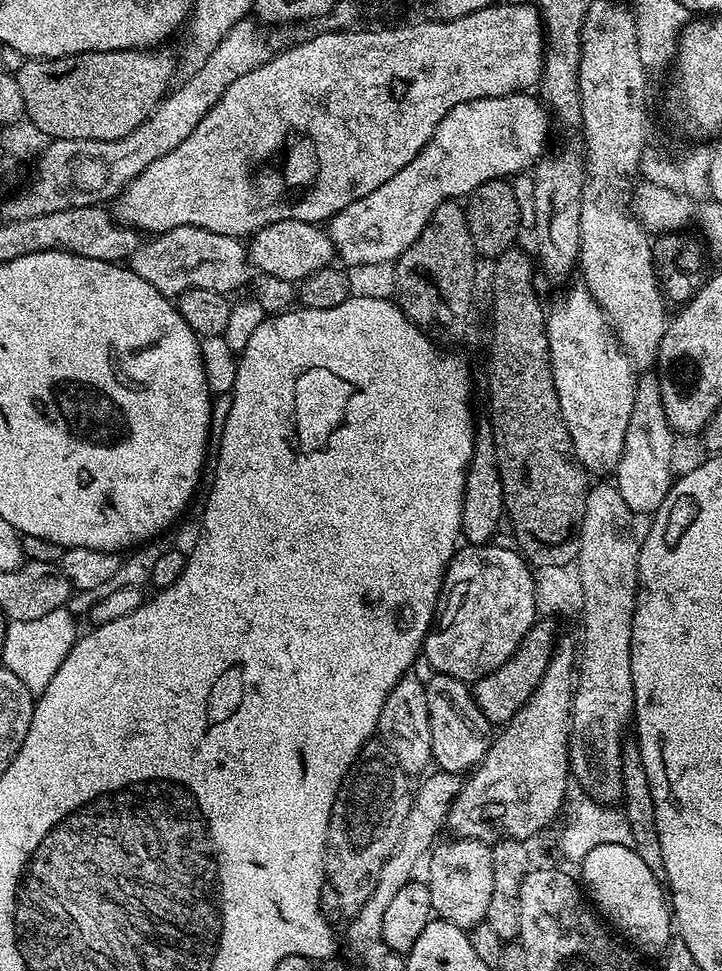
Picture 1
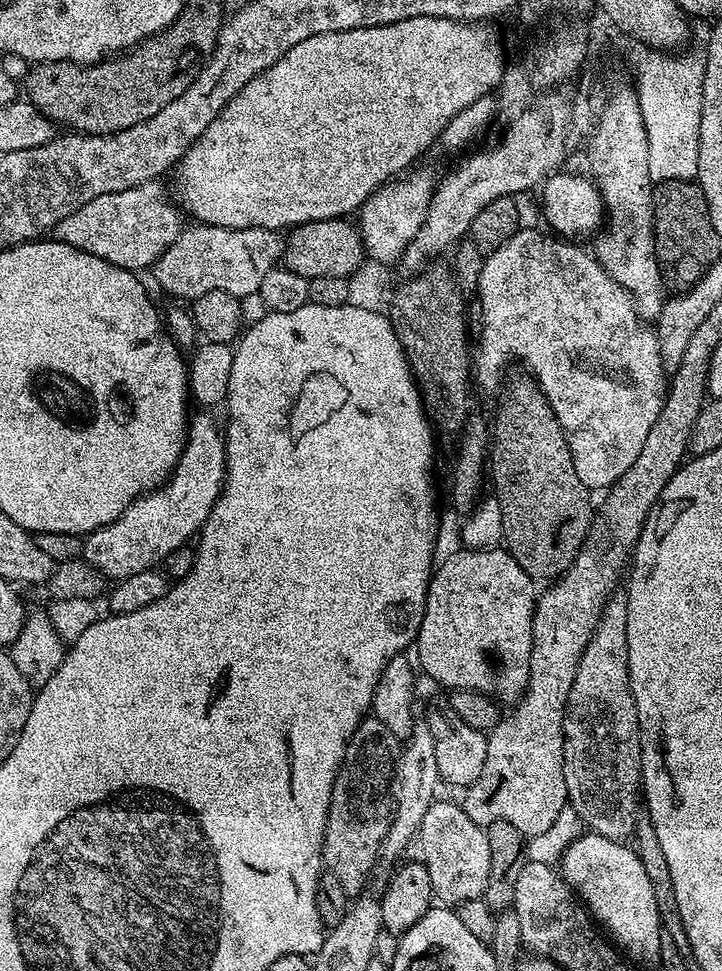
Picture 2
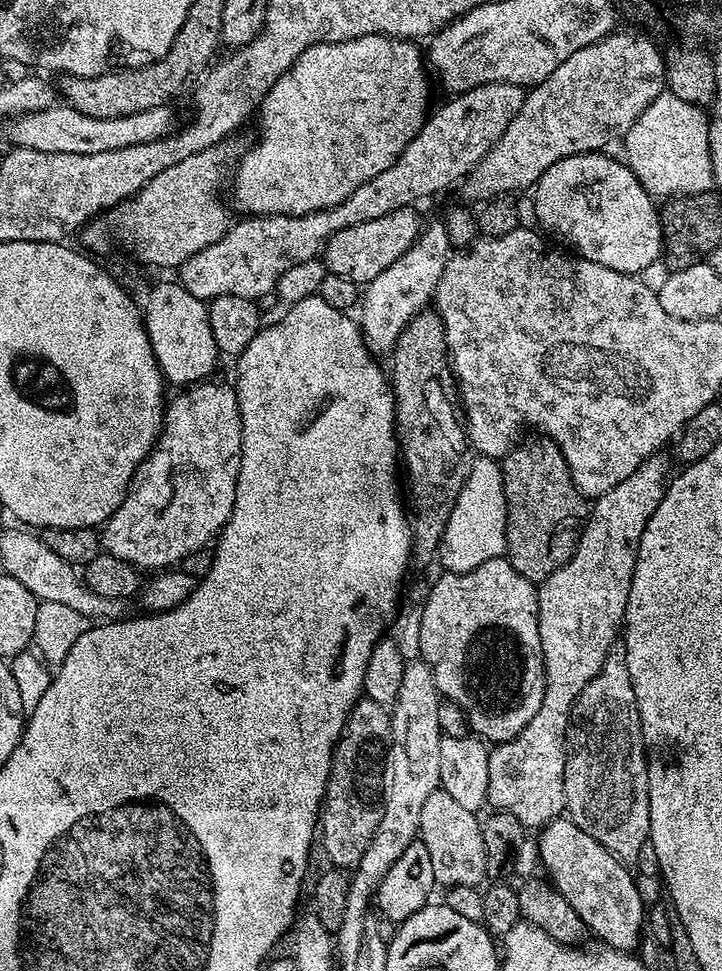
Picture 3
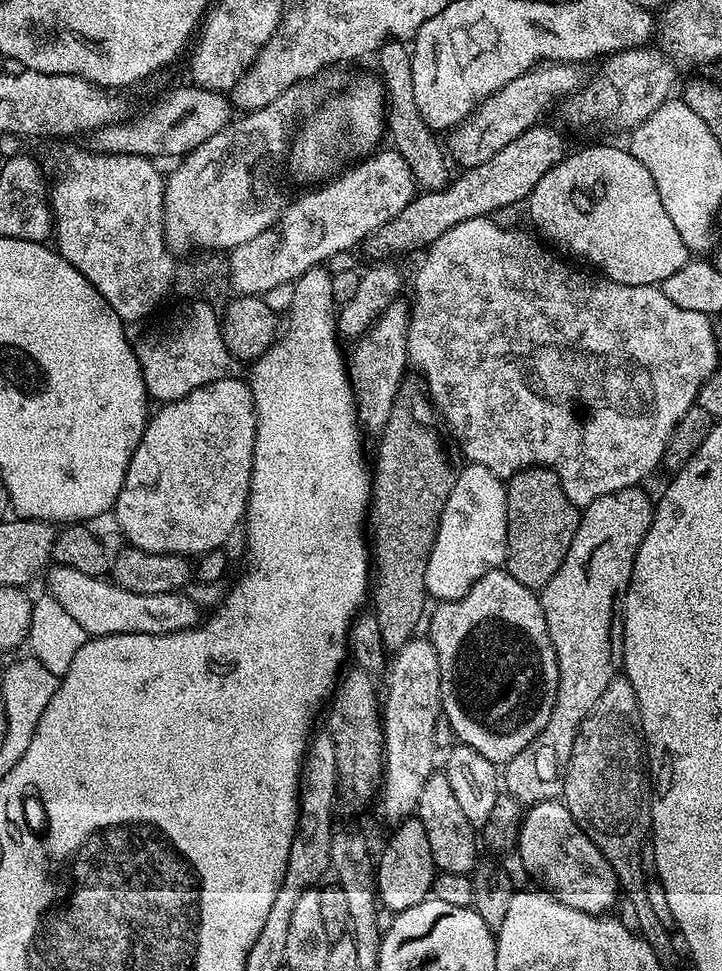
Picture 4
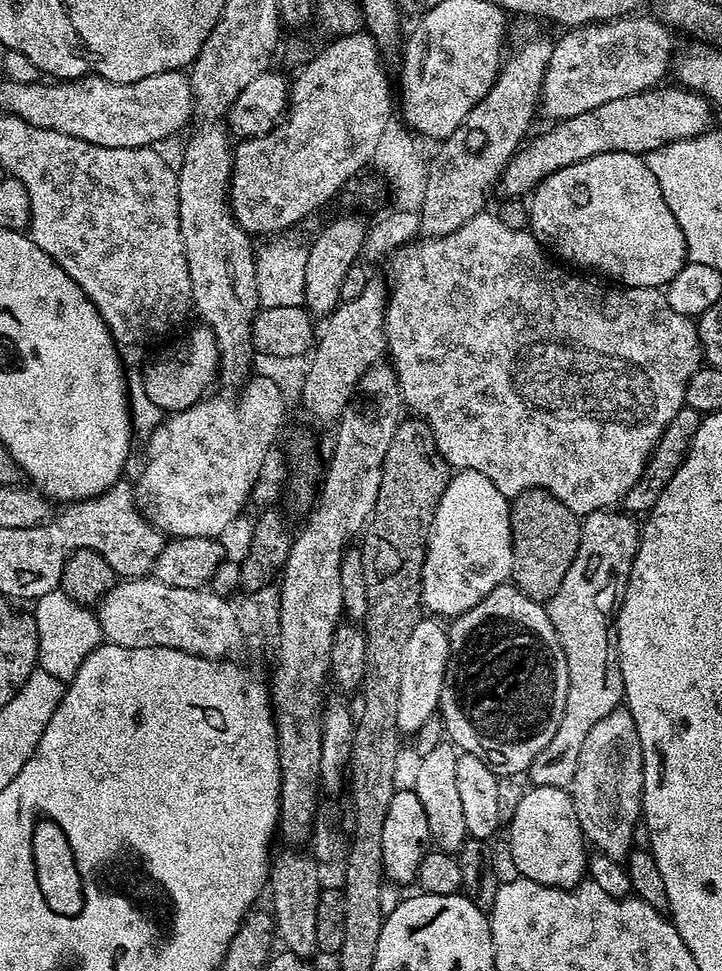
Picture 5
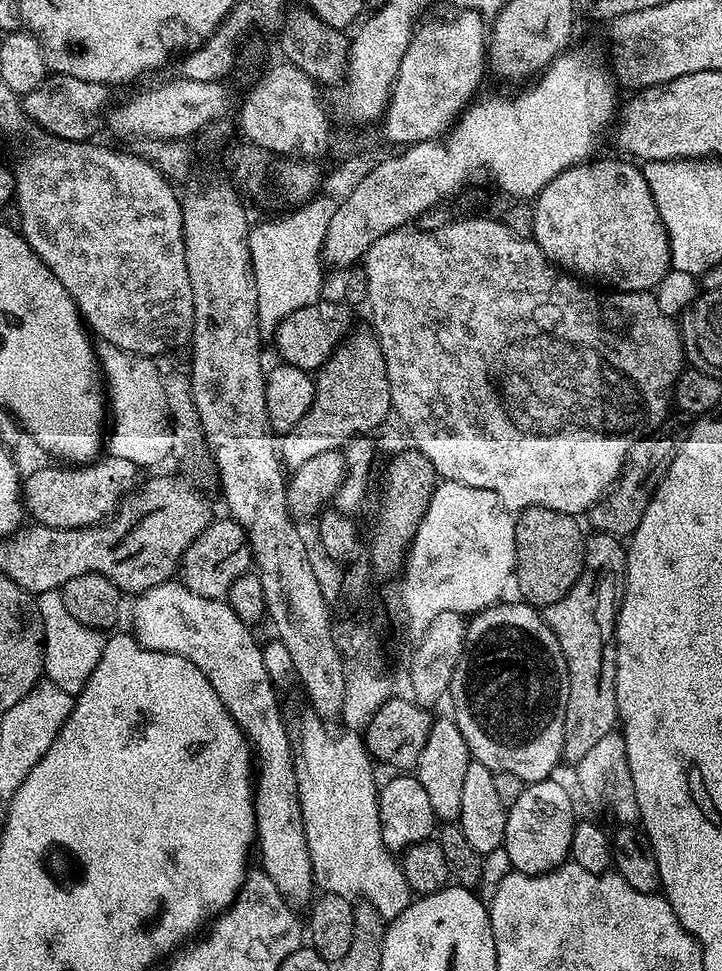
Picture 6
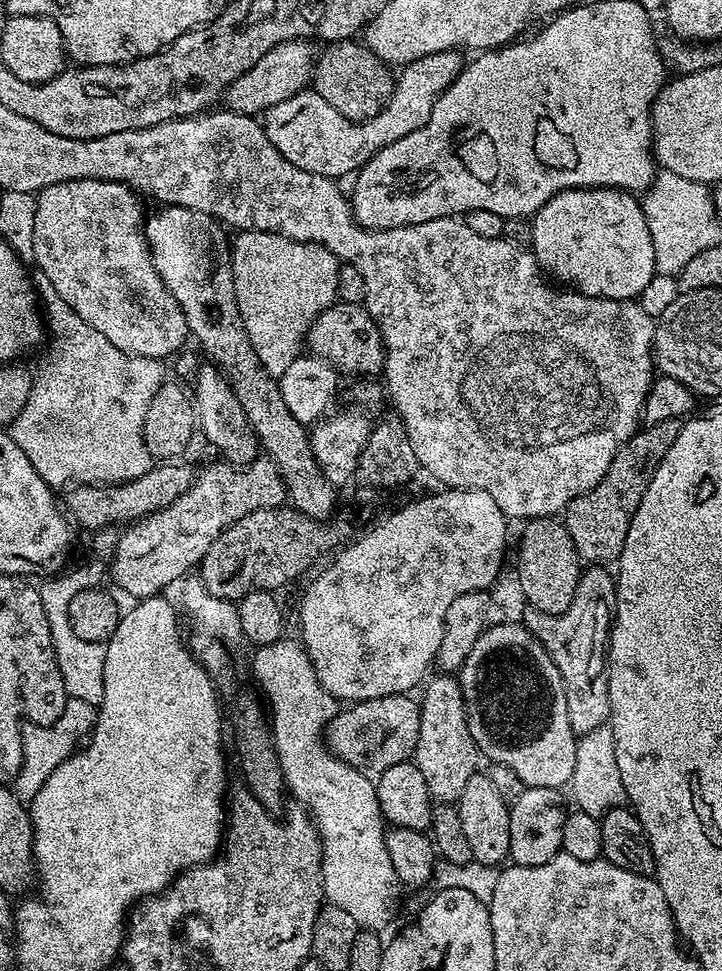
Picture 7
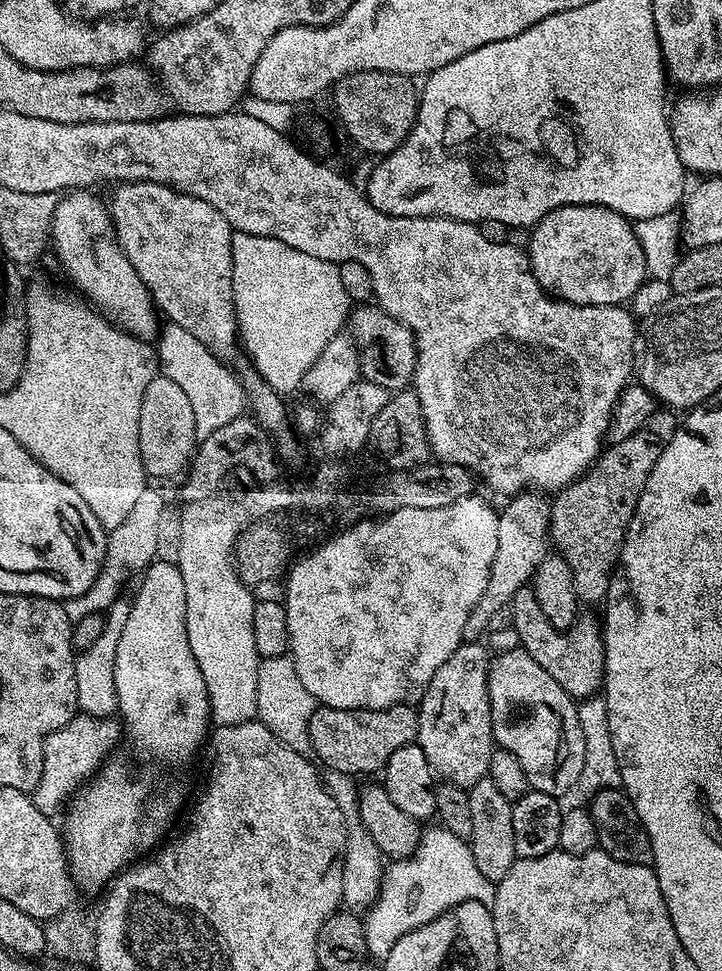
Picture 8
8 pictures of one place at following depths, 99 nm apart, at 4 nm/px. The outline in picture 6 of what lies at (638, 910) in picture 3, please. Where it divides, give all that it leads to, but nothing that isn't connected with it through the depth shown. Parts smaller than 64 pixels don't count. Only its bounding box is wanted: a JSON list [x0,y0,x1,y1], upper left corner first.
[504,778,578,876]

